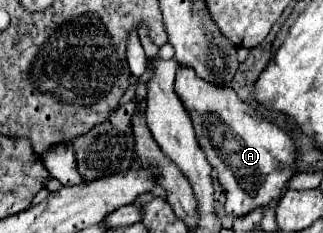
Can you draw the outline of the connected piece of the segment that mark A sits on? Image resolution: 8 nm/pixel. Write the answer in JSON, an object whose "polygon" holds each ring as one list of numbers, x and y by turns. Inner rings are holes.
{"polygon":[[178,65,174,89,192,119,208,163,216,167,218,181,226,189,226,213,240,217,278,199,284,183,294,173,296,147,292,139,276,125,262,119,234,93,234,89,212,85,196,77,196,73,184,65]]}

